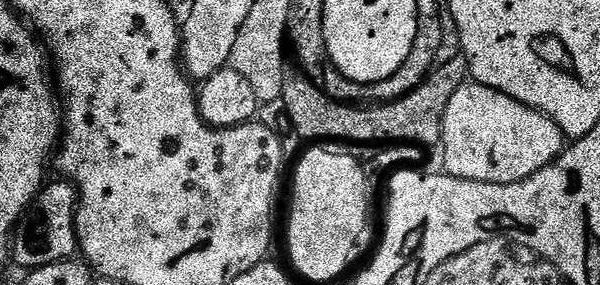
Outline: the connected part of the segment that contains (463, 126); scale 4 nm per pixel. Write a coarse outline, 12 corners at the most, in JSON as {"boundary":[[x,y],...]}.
{"boundary":[[471,80],[443,124],[446,173],[513,184],[565,149],[551,118]]}

